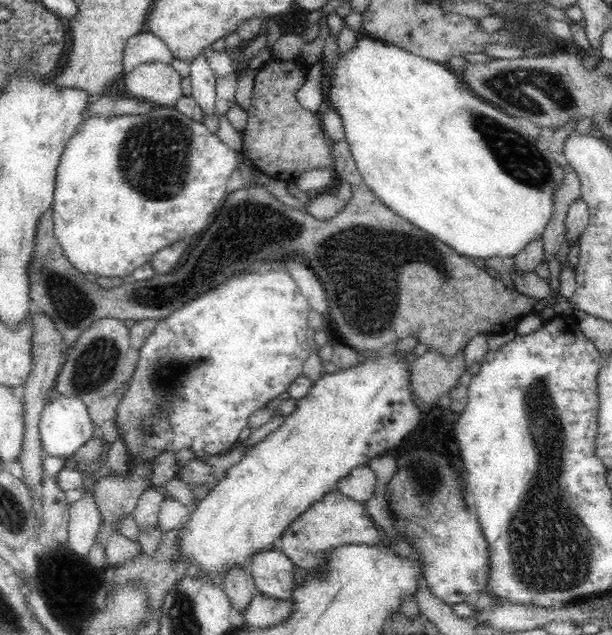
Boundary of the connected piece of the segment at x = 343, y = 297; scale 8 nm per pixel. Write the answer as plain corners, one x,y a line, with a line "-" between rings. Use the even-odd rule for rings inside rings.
344,141
331,143
334,170
339,177
350,183
352,198
342,206
338,215
328,221
320,221
302,210
284,205
268,193
267,189
258,186
250,189
238,189
225,197
223,204
214,214
210,225
198,237
200,243
190,253
188,261
174,273
156,274
148,281
124,280
121,286
102,289
97,283
85,280
80,270
72,268
63,254
63,249
53,231
53,209
46,210
36,227
36,235
32,239
33,259
29,262
28,297
32,309
48,316
56,331
60,332
62,353
74,345
78,336
90,327
91,323
104,317
120,319
135,323
142,319
161,320
172,315
173,310
190,301
192,297
200,297
204,289
212,289
212,285
220,285
228,273
240,274
240,269
250,270
257,264
284,262
290,255
308,262
308,268
320,280
327,293
327,304
330,326
335,327
344,339
344,343
357,351
374,351
382,349
392,341
400,341
413,335
419,343
425,343
429,350
443,353
444,357
464,349
466,344
476,335
508,333
517,322
533,311
536,303
533,297
522,297
516,291
516,307
514,293
506,287
506,279
496,279
484,270
476,267
474,260
464,258
443,241
418,229
397,213
394,213
367,187
359,173
352,153
-
528,301
528,311
518,311
518,305

